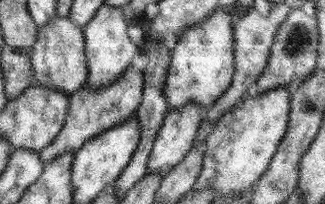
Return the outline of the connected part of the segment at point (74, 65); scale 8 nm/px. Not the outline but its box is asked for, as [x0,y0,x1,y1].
[29,16,89,97]

